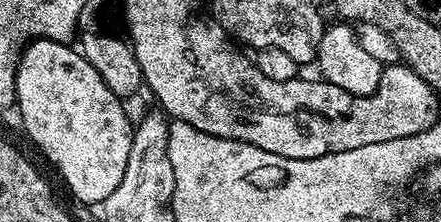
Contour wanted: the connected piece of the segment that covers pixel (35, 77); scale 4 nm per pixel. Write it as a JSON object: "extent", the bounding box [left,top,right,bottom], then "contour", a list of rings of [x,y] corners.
{"extent":[20,41,134,206],"contour":[[[30,41],[20,50],[23,55],[23,64],[21,64],[21,110],[23,110],[23,119],[25,125],[29,125],[29,133],[32,137],[37,137],[41,149],[45,149],[45,153],[49,153],[49,157],[53,157],[53,161],[57,161],[57,165],[61,165],[63,175],[69,177],[70,194],[80,197],[87,204],[96,206],[103,199],[107,199],[107,195],[111,195],[111,191],[115,191],[115,187],[119,187],[119,183],[123,182],[123,173],[127,168],[127,157],[131,152],[132,137],[134,132],[134,122],[129,122],[129,117],[125,114],[122,98],[117,97],[111,87],[107,87],[107,83],[103,83],[103,79],[99,79],[99,71],[95,71],[95,67],[91,67],[91,63],[87,63],[87,59],[83,59],[80,52],[72,44],[63,41]]]}

